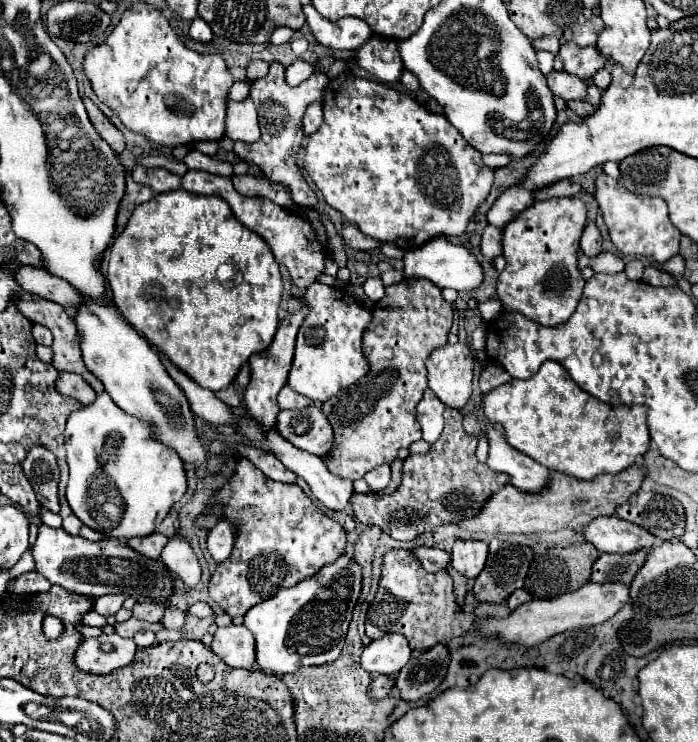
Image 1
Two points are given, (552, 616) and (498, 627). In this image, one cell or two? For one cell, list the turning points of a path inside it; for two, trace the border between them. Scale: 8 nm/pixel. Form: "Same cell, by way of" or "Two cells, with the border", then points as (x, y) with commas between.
Same cell, by way of (528, 629)

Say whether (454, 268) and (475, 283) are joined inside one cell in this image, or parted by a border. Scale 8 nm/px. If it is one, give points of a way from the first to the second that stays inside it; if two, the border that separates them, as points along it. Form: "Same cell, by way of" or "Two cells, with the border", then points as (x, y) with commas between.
Same cell, by way of (464, 276)

